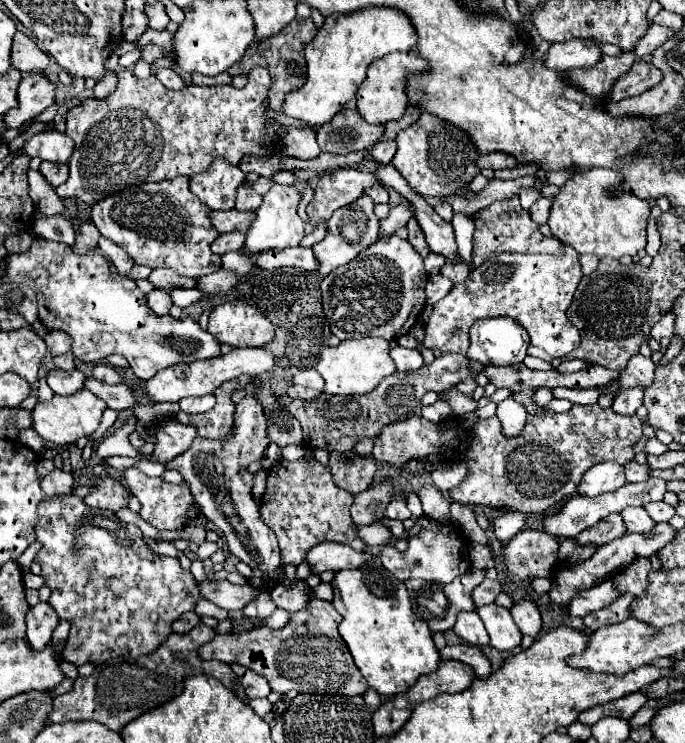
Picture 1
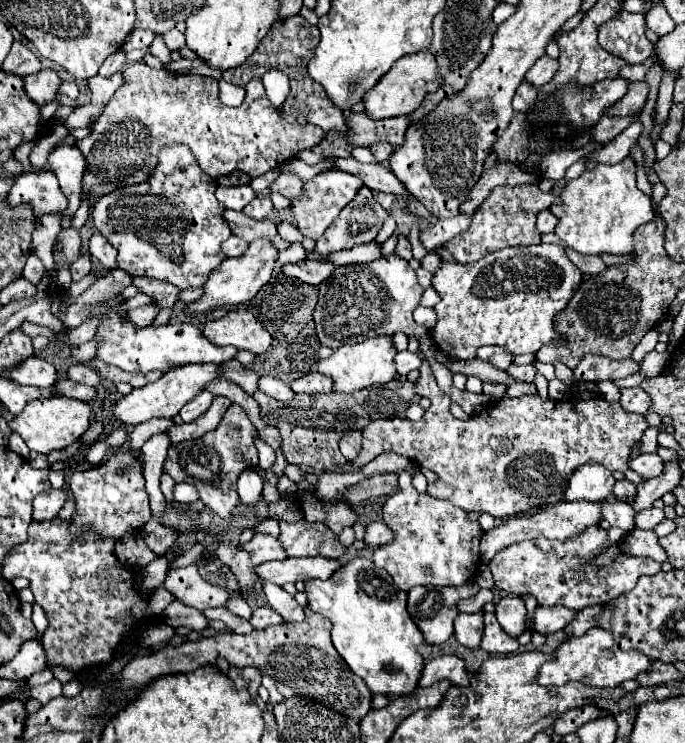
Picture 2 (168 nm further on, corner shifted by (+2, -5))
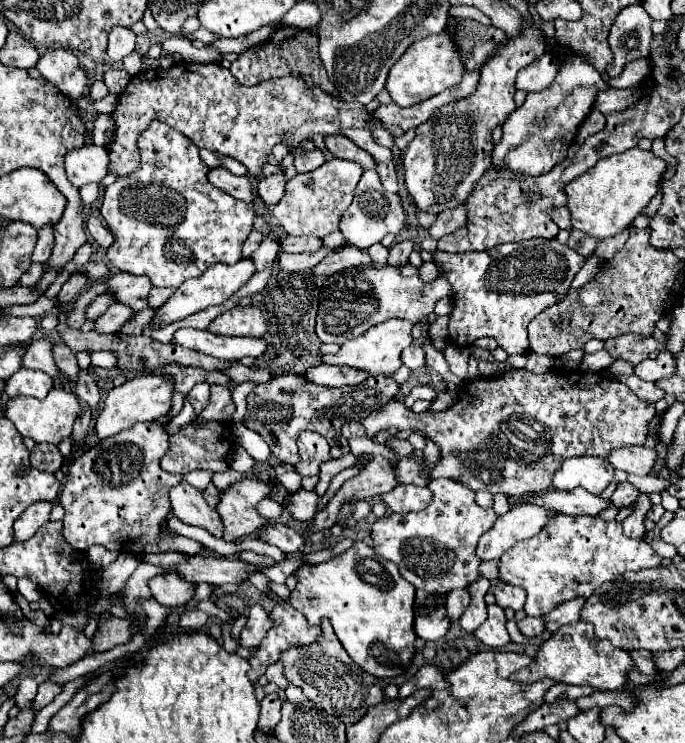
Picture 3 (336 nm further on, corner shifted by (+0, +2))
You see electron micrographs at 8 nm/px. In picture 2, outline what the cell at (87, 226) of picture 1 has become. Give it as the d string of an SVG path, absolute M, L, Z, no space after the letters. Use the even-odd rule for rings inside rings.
M82 254L72 266L70 266L70 272L72 272L72 282L78 282L80 278L84 278L88 272L90 272L90 256L88 254Z

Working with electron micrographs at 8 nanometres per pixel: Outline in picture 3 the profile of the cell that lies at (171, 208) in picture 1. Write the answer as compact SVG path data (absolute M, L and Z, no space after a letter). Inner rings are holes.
M152 121L152 125L142 133L138 141L138 149L142 153L142 165L126 175L118 177L104 191L104 203L100 213L116 237L114 245L106 251L108 261L132 275L146 275L156 287L178 287L182 281L190 277L198 277L214 263L236 263L242 259L240 245L252 231L254 207L252 203L244 203L216 189L208 181L208 165L200 159L198 147L174 131L172 127Z

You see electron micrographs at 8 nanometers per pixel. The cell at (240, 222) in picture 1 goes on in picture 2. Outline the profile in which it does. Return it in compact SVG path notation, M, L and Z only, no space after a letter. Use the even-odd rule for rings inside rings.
M258 194L258 196L244 208L244 214L252 216L254 220L262 220L262 218L266 218L272 210L274 210L274 204L272 204L270 196Z

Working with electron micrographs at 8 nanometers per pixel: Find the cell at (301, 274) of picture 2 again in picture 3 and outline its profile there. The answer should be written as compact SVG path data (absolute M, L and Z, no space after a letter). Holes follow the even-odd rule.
M344 247L342 251L336 251L336 253L330 253L324 261L320 261L312 273L314 275L332 275L332 273L338 273L342 269L348 269L348 267L356 267L356 265L370 265L372 259L370 255L364 255L358 247Z

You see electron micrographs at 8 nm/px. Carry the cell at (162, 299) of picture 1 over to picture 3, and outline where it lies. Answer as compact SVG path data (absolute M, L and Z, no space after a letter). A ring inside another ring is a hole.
M112 303L108 311L96 319L96 331L100 333L118 333L132 317L136 315L134 309L130 309L124 303Z

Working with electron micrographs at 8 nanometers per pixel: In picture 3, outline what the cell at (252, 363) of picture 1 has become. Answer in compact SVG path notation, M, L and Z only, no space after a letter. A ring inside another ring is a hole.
M140 375L136 379L126 381L120 387L110 389L106 395L104 409L100 411L100 415L96 419L96 435L100 439L106 439L124 429L130 429L136 423L154 421L154 419L166 415L170 411L172 395L174 395L174 381L172 381L172 377L166 377L166 375Z

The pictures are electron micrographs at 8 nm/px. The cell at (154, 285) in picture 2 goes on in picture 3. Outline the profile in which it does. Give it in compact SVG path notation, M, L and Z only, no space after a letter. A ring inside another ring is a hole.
M120 271L112 277L108 277L106 283L108 283L108 289L116 295L116 301L126 303L136 311L148 307L148 293L154 287L148 281L148 277L138 277L138 275Z

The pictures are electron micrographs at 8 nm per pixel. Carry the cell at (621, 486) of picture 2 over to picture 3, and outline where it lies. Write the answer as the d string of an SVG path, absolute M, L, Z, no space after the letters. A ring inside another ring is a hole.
M624 481L624 483L618 483L614 495L612 495L612 501L616 501L616 507L628 507L632 501L636 501L636 493L640 493L632 483Z

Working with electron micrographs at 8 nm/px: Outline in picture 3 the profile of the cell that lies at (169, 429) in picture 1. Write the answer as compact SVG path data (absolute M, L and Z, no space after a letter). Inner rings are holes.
M220 385L210 387L210 401L208 407L196 417L196 425L202 425L204 421L230 421L234 413L234 403L230 397L230 389L224 389Z

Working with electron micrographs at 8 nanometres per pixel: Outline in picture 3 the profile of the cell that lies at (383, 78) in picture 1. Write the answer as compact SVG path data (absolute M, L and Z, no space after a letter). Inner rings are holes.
M440 33L436 37L426 37L424 41L416 41L412 49L406 49L404 57L400 57L400 61L392 65L388 73L386 91L390 93L392 101L398 107L410 107L452 87L456 81L460 81L462 75L464 75L464 65L460 57L456 57L456 49L452 49L452 41L448 41L446 33Z

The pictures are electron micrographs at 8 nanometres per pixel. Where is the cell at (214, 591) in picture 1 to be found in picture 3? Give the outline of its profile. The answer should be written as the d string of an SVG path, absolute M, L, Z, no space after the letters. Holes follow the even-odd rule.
M168 573L154 577L150 591L160 605L186 605L196 595L196 583L186 581L182 575Z

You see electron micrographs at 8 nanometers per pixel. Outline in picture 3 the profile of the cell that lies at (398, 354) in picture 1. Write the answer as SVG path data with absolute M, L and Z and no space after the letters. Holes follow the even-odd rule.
M408 347L408 349L404 349L404 353L402 353L402 363L410 369L410 371L416 371L416 369L420 369L420 367L424 367L426 365L426 361L424 361L424 351L420 349L420 347Z

